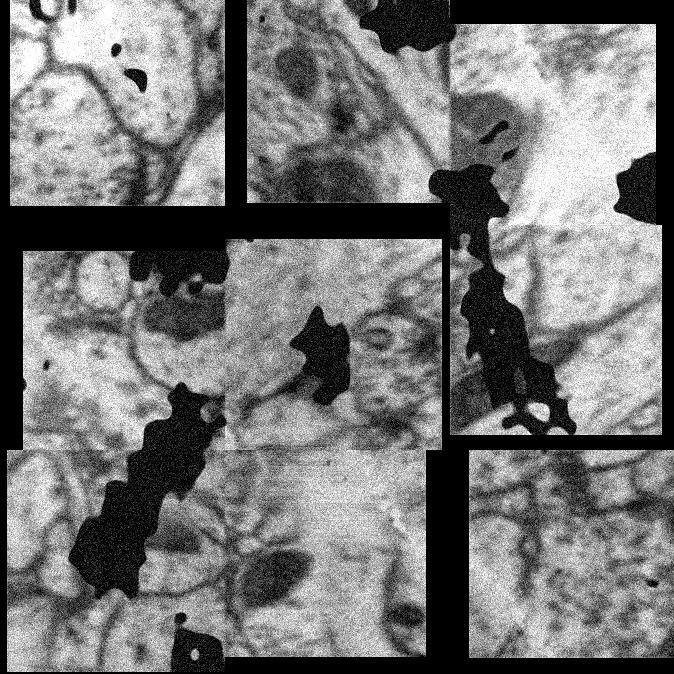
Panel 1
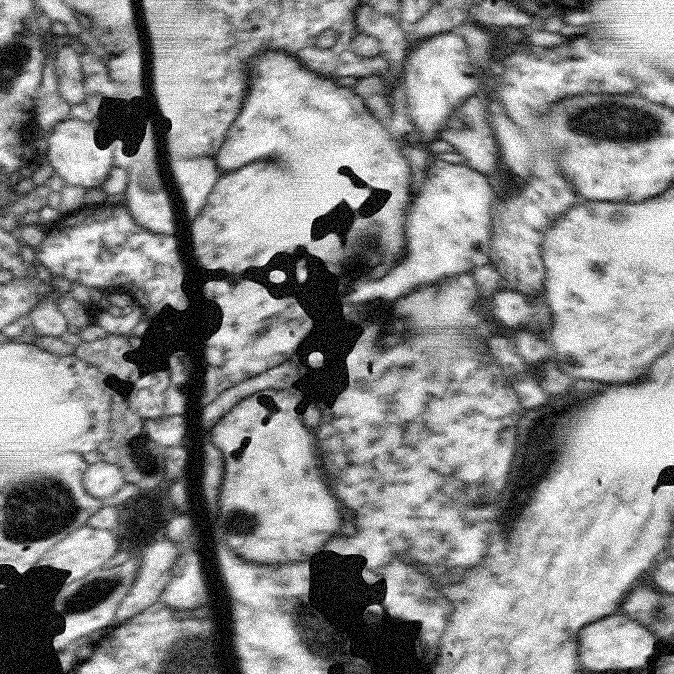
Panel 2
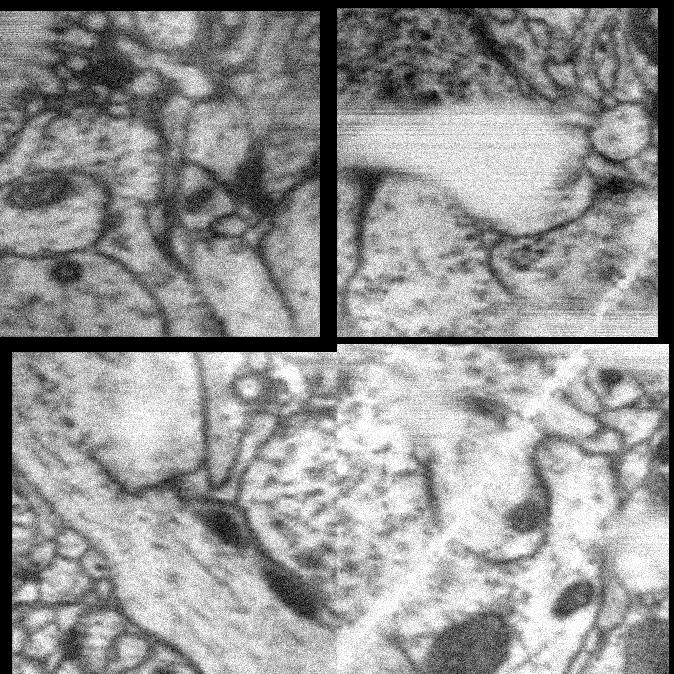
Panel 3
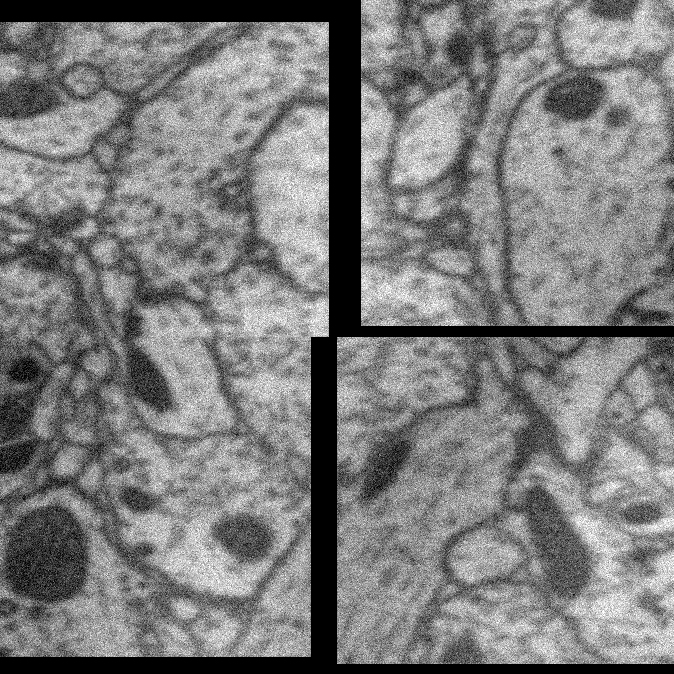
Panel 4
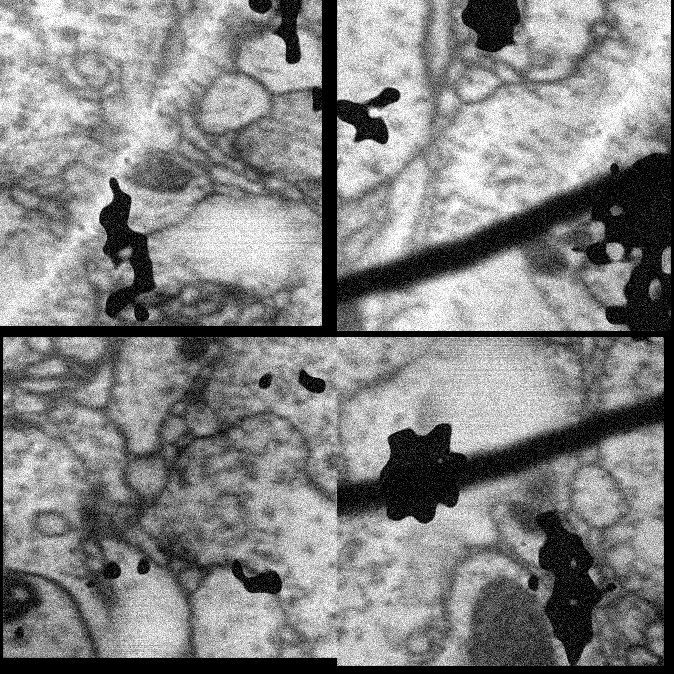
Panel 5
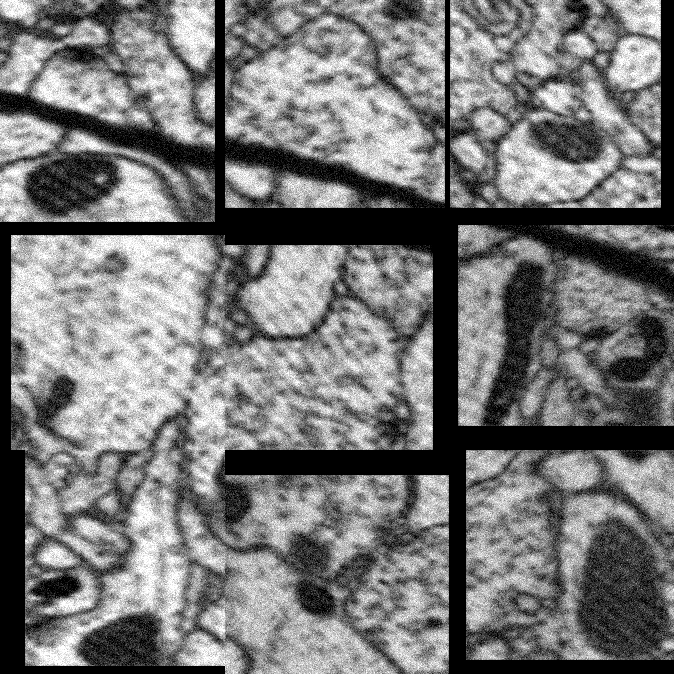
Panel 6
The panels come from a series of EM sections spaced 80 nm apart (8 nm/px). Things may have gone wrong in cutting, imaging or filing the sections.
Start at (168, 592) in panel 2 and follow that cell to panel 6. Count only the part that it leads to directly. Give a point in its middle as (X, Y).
(572, 471)

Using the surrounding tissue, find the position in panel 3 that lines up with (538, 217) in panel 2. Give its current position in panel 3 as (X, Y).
(149, 277)

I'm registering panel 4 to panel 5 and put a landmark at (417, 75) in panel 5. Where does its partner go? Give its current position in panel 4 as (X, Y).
(505, 248)

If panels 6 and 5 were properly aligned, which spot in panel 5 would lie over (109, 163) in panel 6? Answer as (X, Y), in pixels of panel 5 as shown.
(39, 582)

